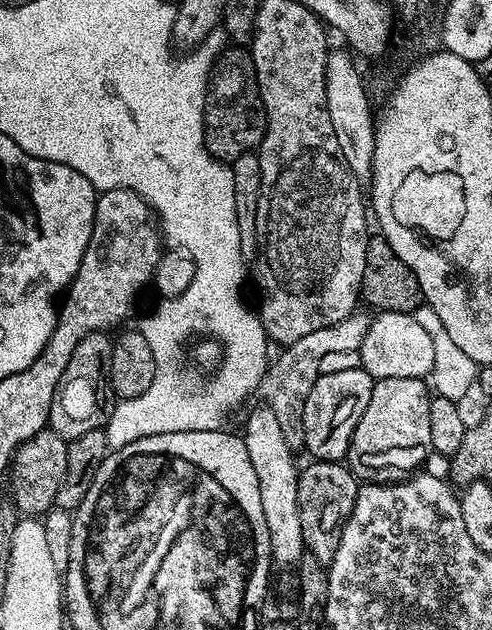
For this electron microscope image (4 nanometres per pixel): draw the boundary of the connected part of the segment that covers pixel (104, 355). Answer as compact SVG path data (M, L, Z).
M106 332L85 335L85 339L77 343L77 351L73 351L69 367L65 367L65 375L61 375L53 395L49 427L68 443L89 431L104 428L110 418L113 406L110 375L112 344L112 338Z

